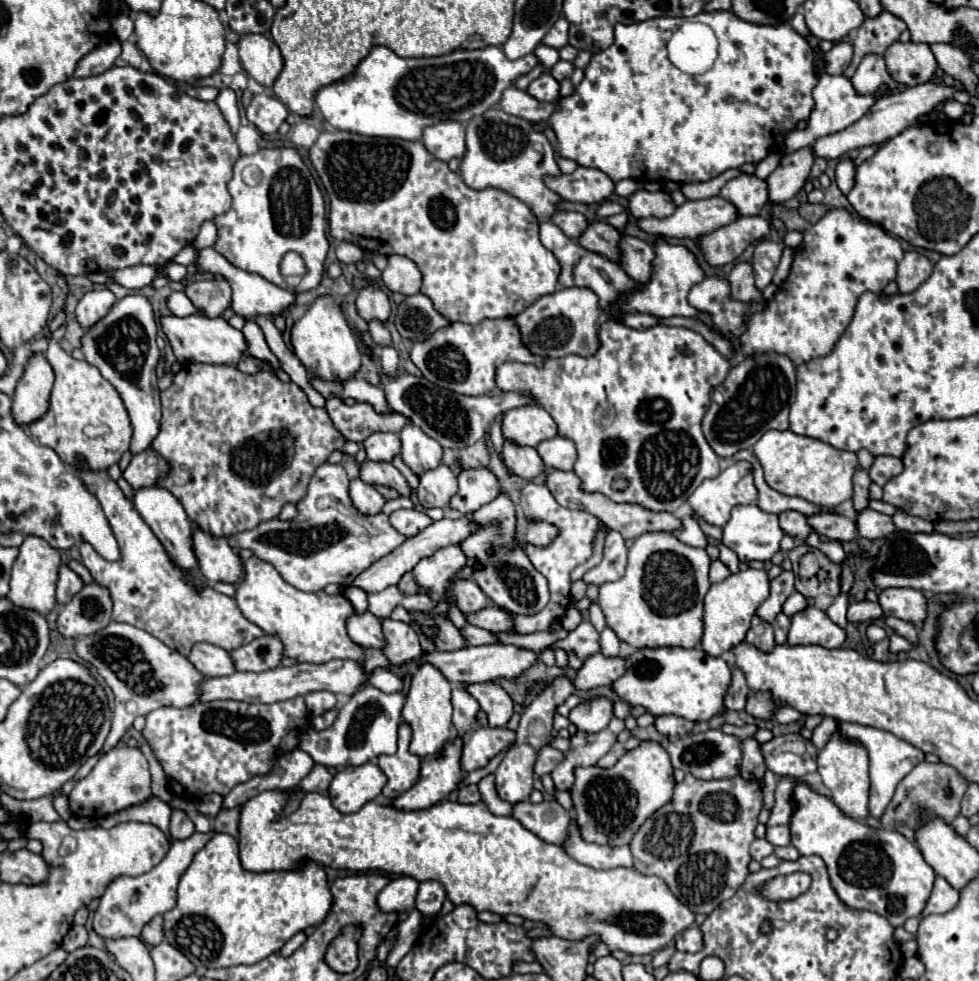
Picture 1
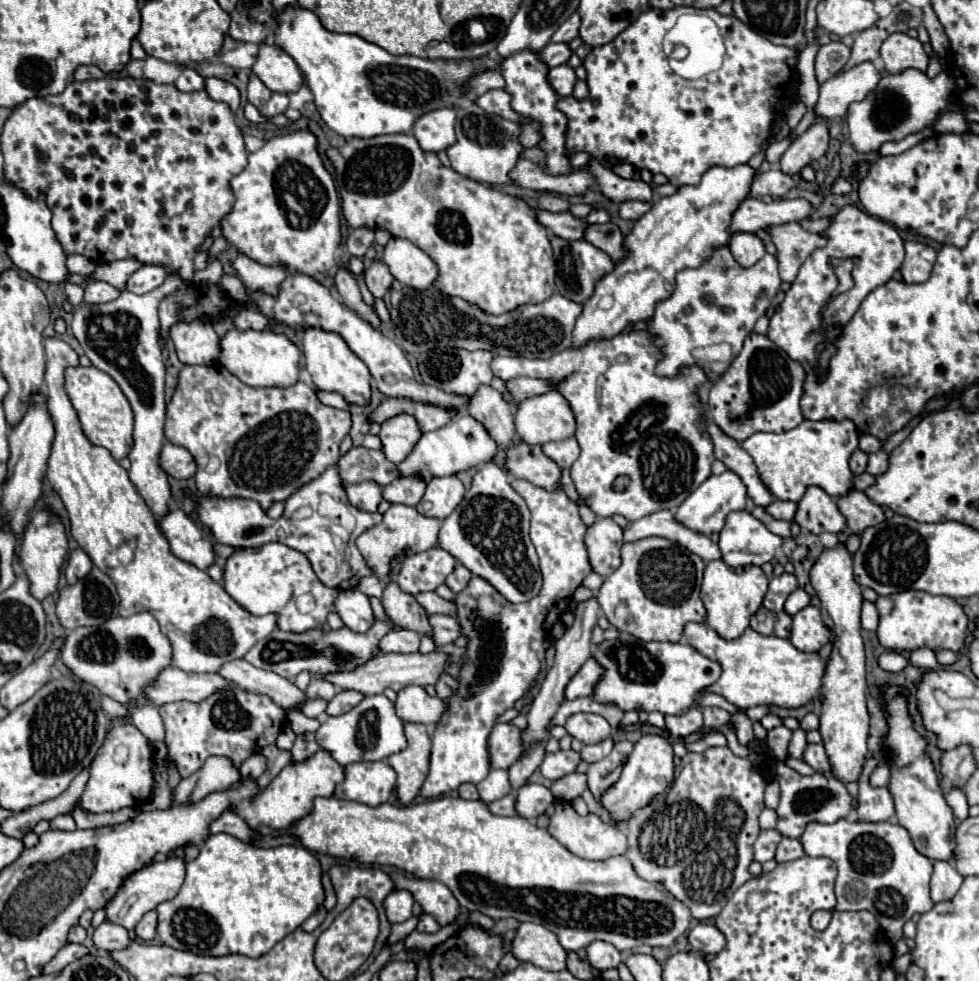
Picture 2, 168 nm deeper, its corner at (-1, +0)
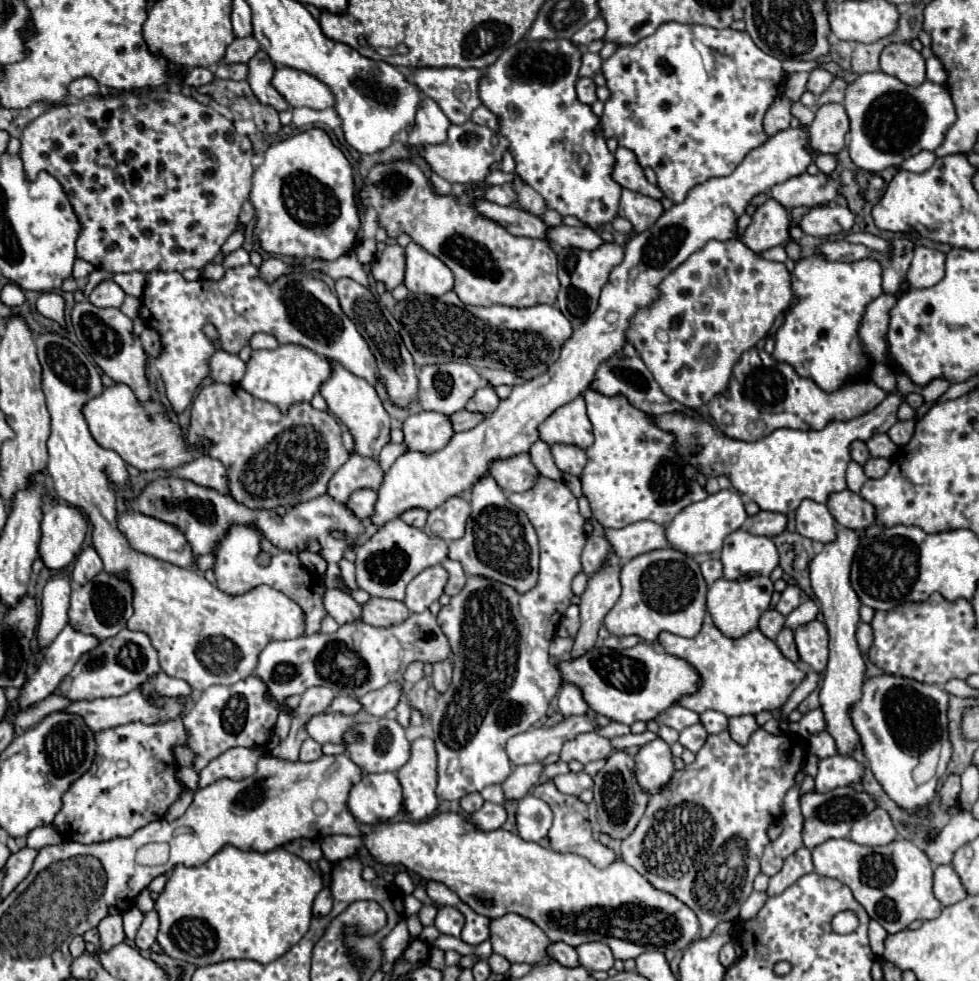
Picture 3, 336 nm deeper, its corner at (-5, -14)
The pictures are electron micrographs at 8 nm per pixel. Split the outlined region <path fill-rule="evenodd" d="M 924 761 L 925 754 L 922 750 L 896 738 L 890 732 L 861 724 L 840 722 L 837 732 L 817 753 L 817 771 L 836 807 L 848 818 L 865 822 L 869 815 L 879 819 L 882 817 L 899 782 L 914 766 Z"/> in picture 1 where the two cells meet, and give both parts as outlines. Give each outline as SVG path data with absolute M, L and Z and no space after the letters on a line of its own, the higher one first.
M840 722L838 723L837 731L839 731L842 739L846 739L849 742L861 743L862 748L865 748L868 753L870 777L868 809L872 817L880 819L882 813L884 813L888 804L890 804L899 782L914 769L914 766L917 766L919 762L925 761L925 754L909 742L900 740L894 734L885 730L878 730L878 728Z
M837 731L830 737L826 746L817 753L817 765L822 784L830 792L830 798L836 807L848 818L865 822L870 815L868 809L870 777L868 753L862 748L861 743L842 739Z

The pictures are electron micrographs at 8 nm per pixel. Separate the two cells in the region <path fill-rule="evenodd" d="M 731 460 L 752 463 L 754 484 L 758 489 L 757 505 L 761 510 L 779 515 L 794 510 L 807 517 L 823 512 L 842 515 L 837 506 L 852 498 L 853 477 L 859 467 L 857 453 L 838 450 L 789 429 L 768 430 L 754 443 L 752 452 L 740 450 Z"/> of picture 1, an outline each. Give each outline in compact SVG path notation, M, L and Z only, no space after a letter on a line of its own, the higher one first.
M789 429L768 430L754 443L752 452L762 465L766 484L780 494L798 496L826 509L835 508L853 496L853 477L859 467L855 452L838 450Z
M740 450L734 456L731 456L732 461L748 461L752 463L754 484L756 489L758 489L758 501L757 505L761 510L765 510L769 513L782 514L782 512L794 510L795 512L800 512L804 516L815 516L815 514L820 514L823 512L829 512L831 514L840 514L842 511L837 507L826 509L818 506L817 504L812 504L804 498L799 498L798 496L785 496L776 492L776 490L770 488L766 484L763 474L762 465L758 461L758 457L754 455L753 452L748 450Z

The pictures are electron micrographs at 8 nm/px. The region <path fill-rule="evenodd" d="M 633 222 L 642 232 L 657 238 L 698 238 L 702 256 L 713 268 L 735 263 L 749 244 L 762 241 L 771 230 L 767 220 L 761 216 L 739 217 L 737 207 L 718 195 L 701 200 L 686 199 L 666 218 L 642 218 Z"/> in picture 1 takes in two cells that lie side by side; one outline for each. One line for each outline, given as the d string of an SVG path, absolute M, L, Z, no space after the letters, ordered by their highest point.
M716 195L713 198L706 198L701 200L687 200L676 207L672 215L666 218L642 218L635 219L633 222L646 234L655 236L657 238L698 238L700 239L705 234L709 234L713 230L731 224L739 218L737 207L730 204L725 199Z
M761 216L739 217L726 226L698 239L704 260L713 268L735 263L746 247L762 241L770 233L767 220Z

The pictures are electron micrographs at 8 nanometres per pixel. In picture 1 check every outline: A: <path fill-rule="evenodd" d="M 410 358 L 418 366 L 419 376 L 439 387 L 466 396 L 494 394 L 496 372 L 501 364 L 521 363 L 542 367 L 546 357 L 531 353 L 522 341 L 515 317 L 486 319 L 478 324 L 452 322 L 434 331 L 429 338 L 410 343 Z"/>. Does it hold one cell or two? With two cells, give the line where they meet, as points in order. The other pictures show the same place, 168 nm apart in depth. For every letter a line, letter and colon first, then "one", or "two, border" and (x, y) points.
A: one

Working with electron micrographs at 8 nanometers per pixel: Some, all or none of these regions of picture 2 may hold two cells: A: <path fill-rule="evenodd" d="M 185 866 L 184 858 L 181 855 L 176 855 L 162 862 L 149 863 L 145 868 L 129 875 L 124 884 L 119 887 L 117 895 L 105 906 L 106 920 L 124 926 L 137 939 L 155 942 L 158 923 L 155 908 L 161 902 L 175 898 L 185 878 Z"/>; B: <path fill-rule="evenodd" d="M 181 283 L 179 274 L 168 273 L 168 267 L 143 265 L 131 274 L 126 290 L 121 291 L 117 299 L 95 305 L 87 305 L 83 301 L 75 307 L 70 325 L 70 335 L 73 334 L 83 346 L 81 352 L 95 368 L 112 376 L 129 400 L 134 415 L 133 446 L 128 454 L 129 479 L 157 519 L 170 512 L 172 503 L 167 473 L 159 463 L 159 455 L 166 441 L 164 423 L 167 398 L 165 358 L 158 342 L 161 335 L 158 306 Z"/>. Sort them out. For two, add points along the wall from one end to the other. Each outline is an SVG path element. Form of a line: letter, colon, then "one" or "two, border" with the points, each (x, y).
A: two, border (154, 910), (150, 909), (136, 923), (132, 933)
B: two, border (170, 273), (159, 285), (150, 291), (139, 294), (126, 289)

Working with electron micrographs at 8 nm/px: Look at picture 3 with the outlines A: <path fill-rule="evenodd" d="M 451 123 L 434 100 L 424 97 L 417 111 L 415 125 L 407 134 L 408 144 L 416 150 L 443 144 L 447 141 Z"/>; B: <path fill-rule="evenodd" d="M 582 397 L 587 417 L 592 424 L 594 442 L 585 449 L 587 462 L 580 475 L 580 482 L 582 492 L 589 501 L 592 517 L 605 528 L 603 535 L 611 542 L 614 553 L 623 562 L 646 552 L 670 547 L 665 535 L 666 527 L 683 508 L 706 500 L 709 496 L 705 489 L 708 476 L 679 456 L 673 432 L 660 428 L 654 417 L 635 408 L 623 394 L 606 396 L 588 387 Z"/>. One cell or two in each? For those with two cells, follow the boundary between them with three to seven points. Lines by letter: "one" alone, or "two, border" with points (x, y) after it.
A: one
B: two, border (665, 527), (650, 519), (642, 519), (628, 523), (623, 527), (609, 527), (605, 529)

